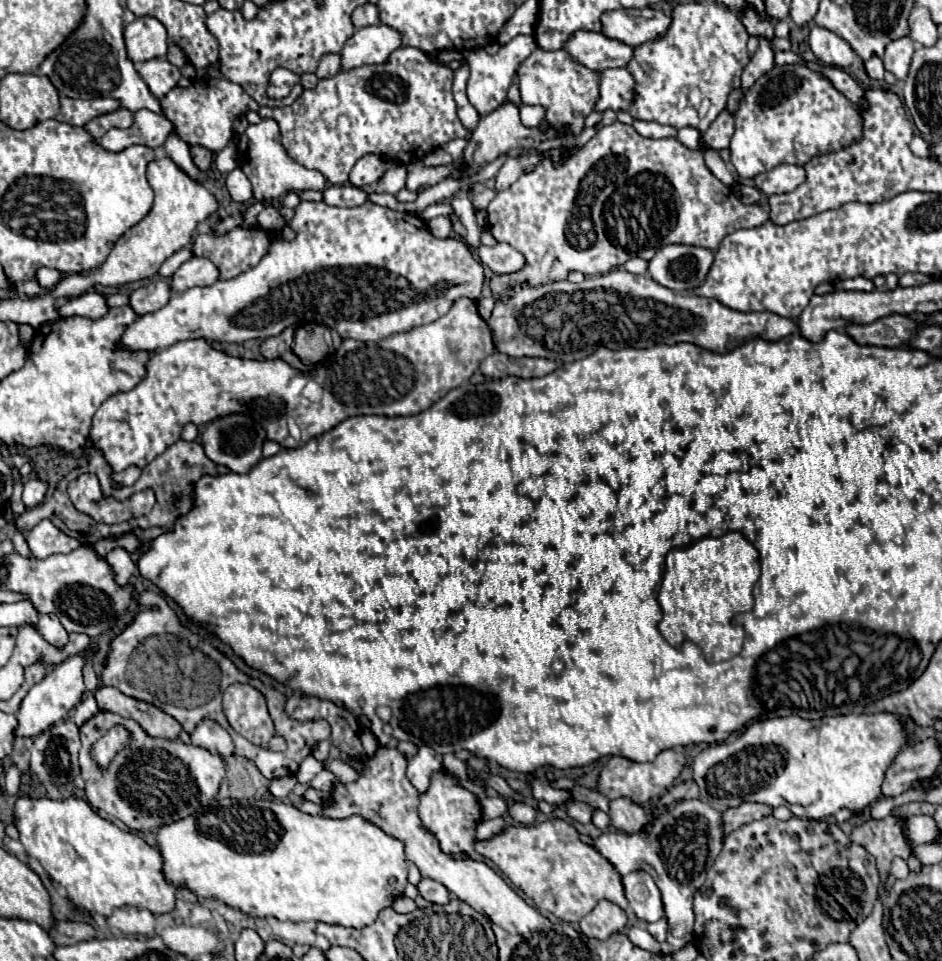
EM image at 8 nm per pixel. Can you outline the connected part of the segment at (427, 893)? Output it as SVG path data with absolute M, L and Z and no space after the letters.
M421 878L421 882L417 884L417 890L427 902L433 902L433 904L447 904L449 902L449 890L431 878Z

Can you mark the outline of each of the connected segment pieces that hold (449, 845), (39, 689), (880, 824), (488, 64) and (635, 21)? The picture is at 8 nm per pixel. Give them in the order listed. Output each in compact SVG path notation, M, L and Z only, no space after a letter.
M445 770L433 774L431 786L425 794L421 794L421 804L419 804L419 818L423 826L439 840L439 848L445 854L459 856L459 854L471 854L473 842L475 842L475 826L481 820L479 812L479 802L477 796L467 792L457 784L453 776L449 776Z
M71 656L65 662L61 662L57 668L53 668L39 684L35 684L27 696L23 698L19 712L17 712L17 728L15 728L15 736L21 738L33 738L37 734L41 734L45 728L49 728L51 724L55 724L57 720L63 720L65 714L81 700L85 686L83 686L83 670L85 658L83 656Z
M887 816L883 820L869 820L857 826L851 834L851 840L855 844L861 844L867 852L875 856L881 880L887 878L891 860L895 856L907 860L911 852L911 846L903 834L903 822L895 816Z
M515 36L509 44L503 44L499 48L497 54L487 54L483 48L475 48L469 52L467 56L467 64L469 64L469 82L467 82L467 98L469 102L475 106L475 110L485 116L487 112L495 110L499 104L503 104L507 100L507 88L513 82L517 68L521 66L519 62L523 62L533 50L535 50L535 38L533 36Z
M615 10L603 16L603 34L623 40L629 46L661 38L671 26L671 14L663 10Z

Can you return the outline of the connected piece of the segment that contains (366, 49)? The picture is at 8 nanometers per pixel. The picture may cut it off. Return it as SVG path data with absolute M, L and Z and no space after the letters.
M375 24L359 28L351 40L347 40L341 50L341 68L359 68L363 64L381 64L391 52L403 46L403 36L399 30Z

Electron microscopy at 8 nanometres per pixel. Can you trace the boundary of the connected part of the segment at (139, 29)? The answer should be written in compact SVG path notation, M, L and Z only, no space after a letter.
M135 18L125 28L125 44L131 62L145 62L167 54L167 32L155 18Z

